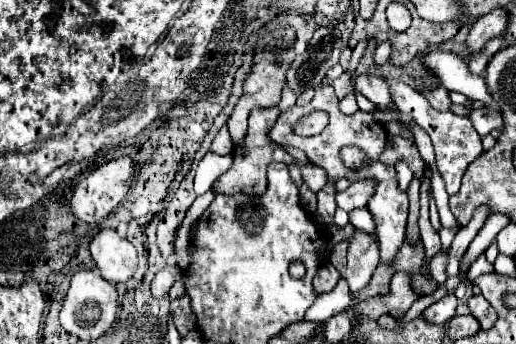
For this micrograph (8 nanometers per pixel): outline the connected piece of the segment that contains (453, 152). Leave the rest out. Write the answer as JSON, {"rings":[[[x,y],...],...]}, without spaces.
{"rings":[[[389,81],[389,87],[391,87],[391,95],[393,95],[393,101],[395,101],[397,109],[401,113],[411,115],[429,133],[429,137],[433,141],[433,149],[435,149],[435,165],[437,165],[437,171],[441,173],[441,177],[445,181],[447,193],[453,195],[455,191],[459,191],[461,177],[463,177],[467,165],[483,153],[481,137],[473,129],[469,117],[461,117],[461,115],[455,115],[451,111],[445,111],[445,113],[435,111],[429,105],[429,101],[419,91],[411,89],[407,83],[403,83],[403,81]]]}

